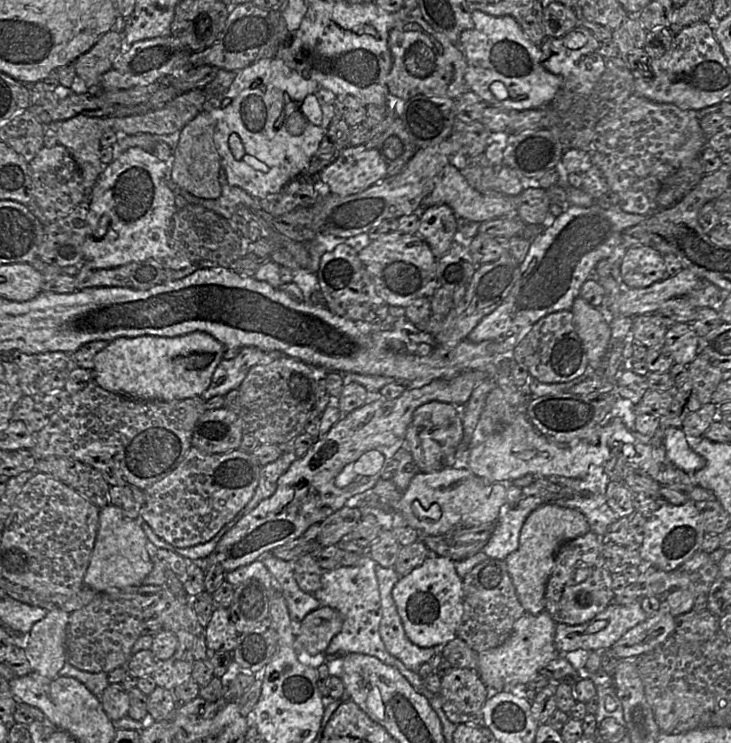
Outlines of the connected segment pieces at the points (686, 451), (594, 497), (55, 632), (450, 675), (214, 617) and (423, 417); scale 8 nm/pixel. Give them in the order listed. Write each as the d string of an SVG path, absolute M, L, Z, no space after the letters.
M680 427L665 430L663 447L667 460L686 473L695 473L705 466L705 459L691 449L689 438Z
M577 493L551 503L580 511L585 516L590 531L600 537L604 537L608 526L619 518L608 506L605 495Z
M61 609L47 611L26 636L16 639L24 648L33 673L53 679L66 663L66 634L69 613Z
M451 668L444 672L439 694L447 718L454 724L483 726L483 705L489 690L478 671L468 668Z
M217 607L204 627L206 646L211 651L232 651L240 634L230 620L227 608Z
M430 401L414 411L412 421L406 431L405 446L420 472L431 473L453 466L455 453L462 438L463 425L460 408L440 401Z

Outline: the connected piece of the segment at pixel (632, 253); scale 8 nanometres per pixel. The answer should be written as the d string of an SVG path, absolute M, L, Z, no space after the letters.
M647 246L627 248L620 273L628 288L646 288L667 277L662 255Z

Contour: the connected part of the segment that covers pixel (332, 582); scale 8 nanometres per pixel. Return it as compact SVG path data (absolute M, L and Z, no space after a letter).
M364 548L364 555L355 565L349 567L338 566L323 574L322 586L313 595L322 607L331 607L337 610L342 617L340 632L332 638L324 652L326 660L331 661L350 653L376 657L384 664L396 668L419 694L426 698L433 698L435 695L424 687L423 679L418 673L407 669L399 659L387 651L383 643L380 635L382 609L376 577L377 565L377 562L370 556L369 548Z

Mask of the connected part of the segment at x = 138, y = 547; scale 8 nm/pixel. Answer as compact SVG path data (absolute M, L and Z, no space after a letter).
M111 504L100 508L98 530L83 578L85 586L97 593L104 593L111 588L122 589L142 584L152 570L152 561L146 549L148 538L140 526L140 520L141 516L132 519Z

